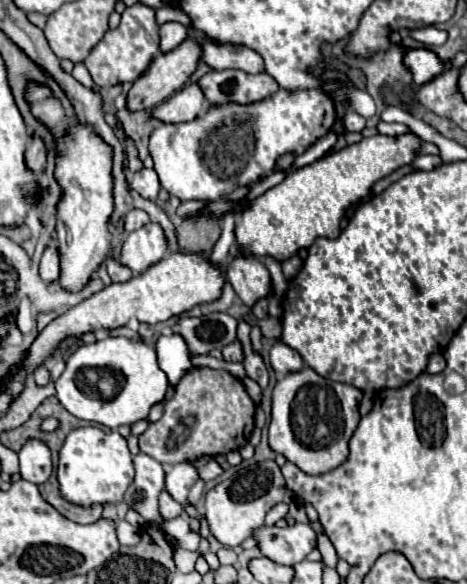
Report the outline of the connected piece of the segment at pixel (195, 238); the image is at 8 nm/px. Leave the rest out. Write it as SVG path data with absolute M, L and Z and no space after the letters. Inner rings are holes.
M186 218L176 228L178 244L190 254L210 254L220 238L220 226L210 218Z

